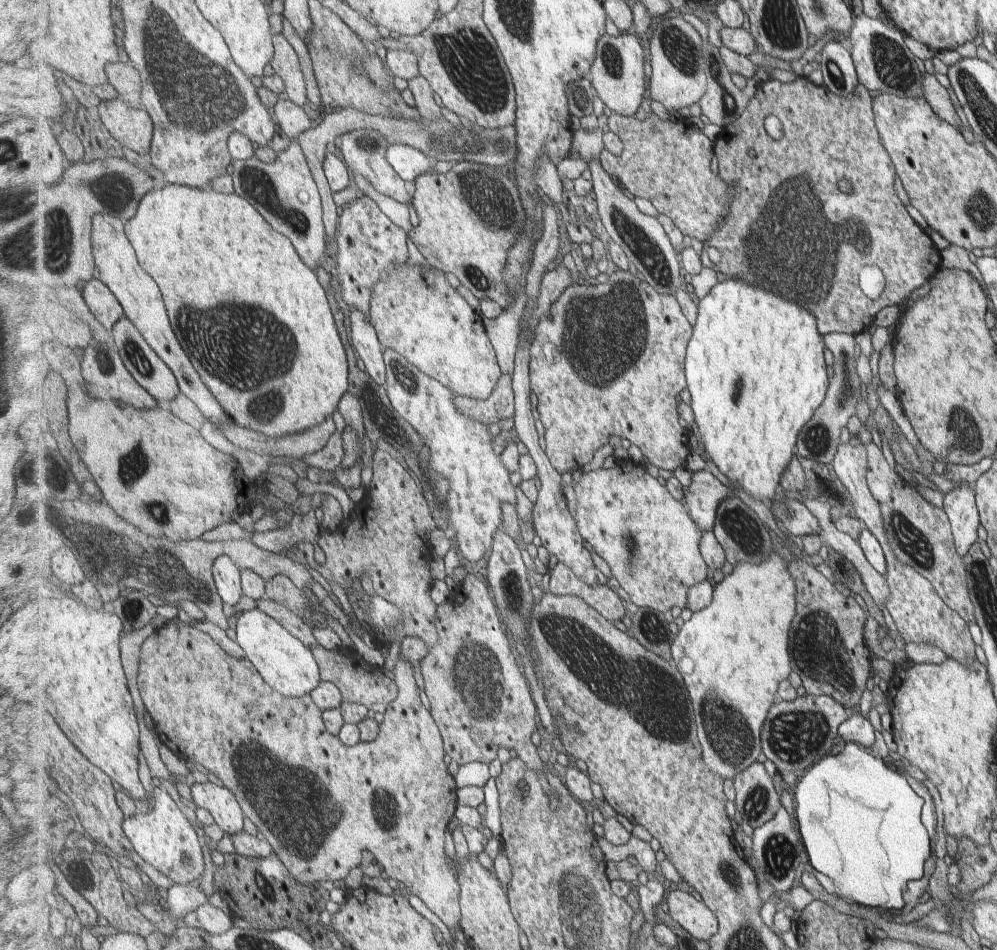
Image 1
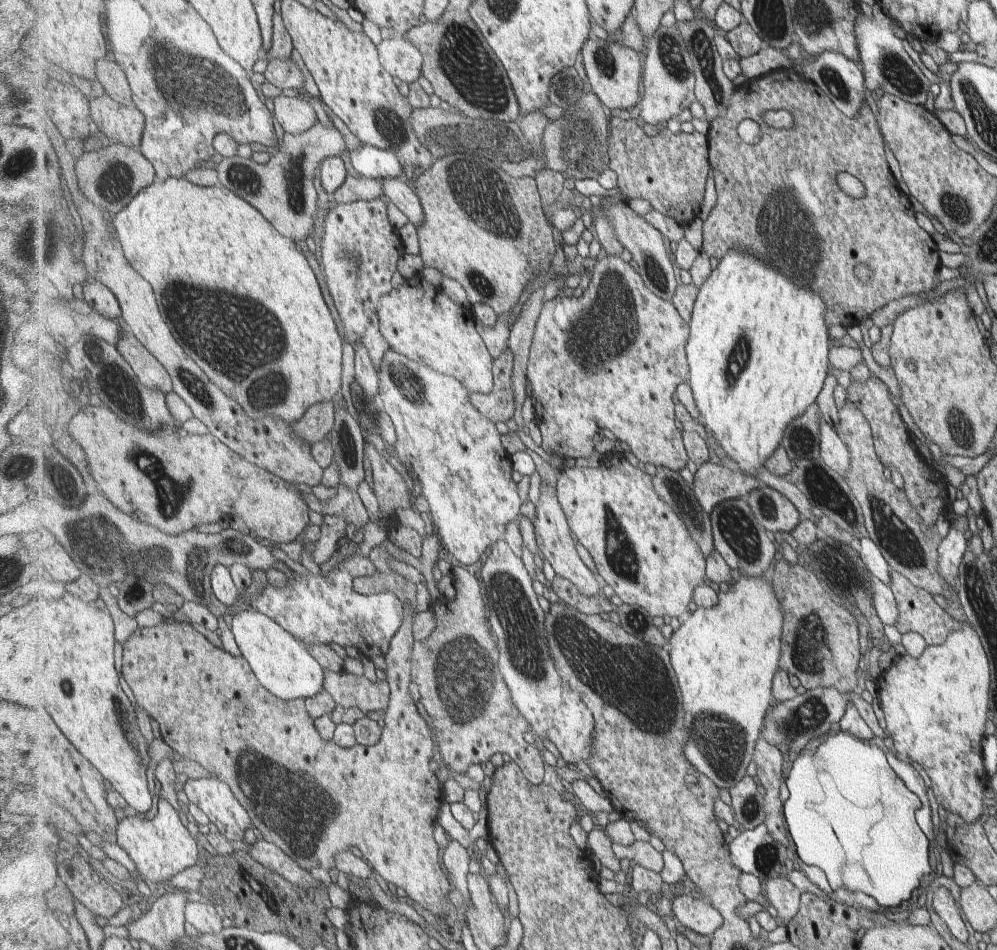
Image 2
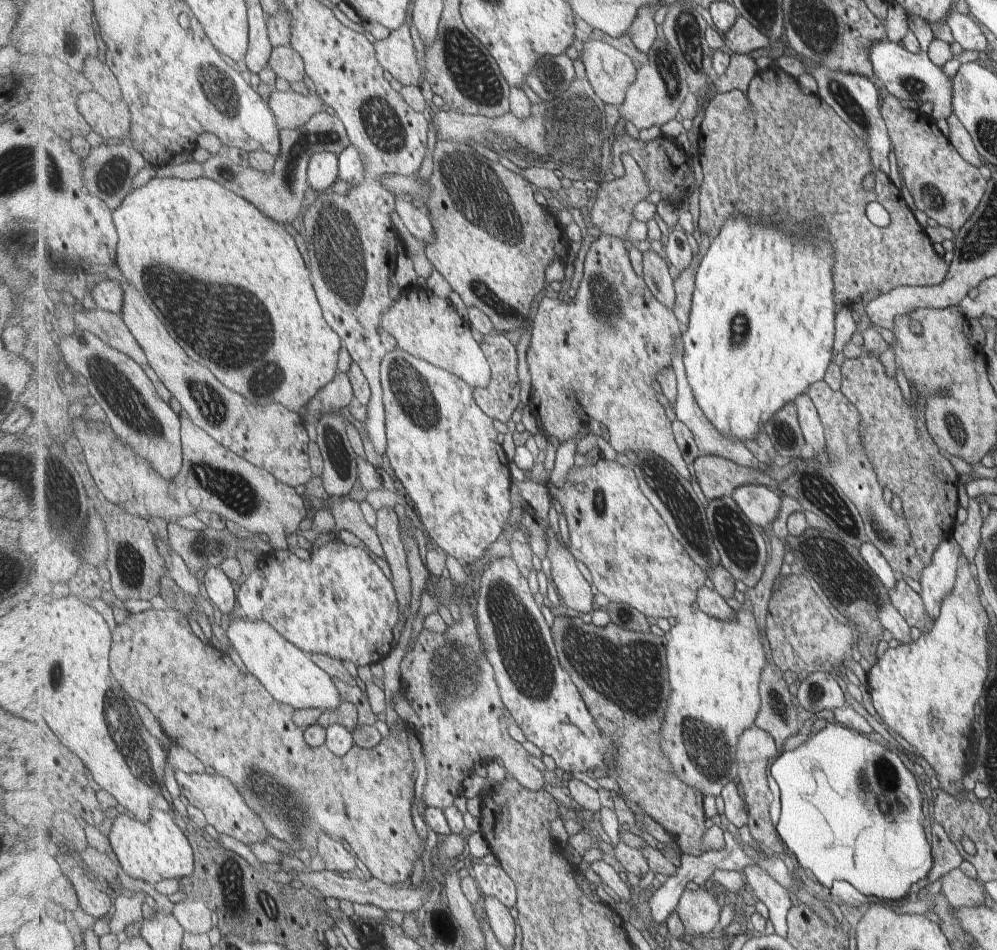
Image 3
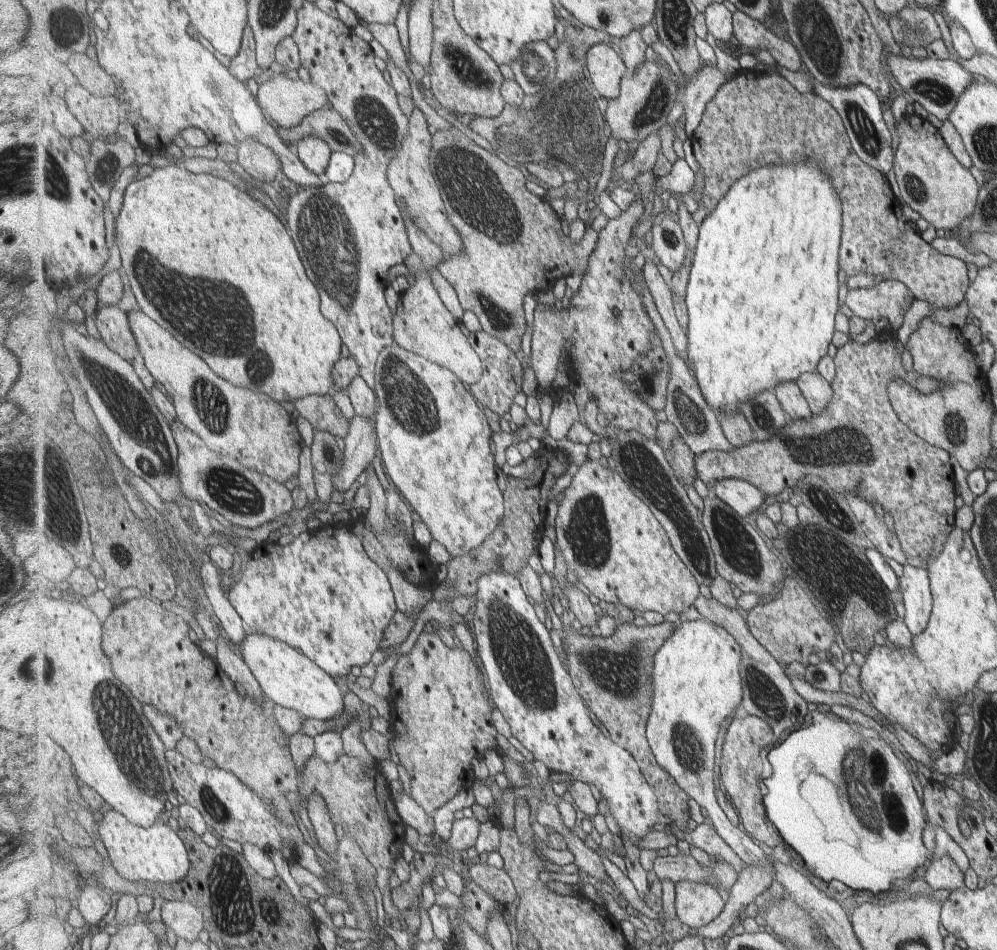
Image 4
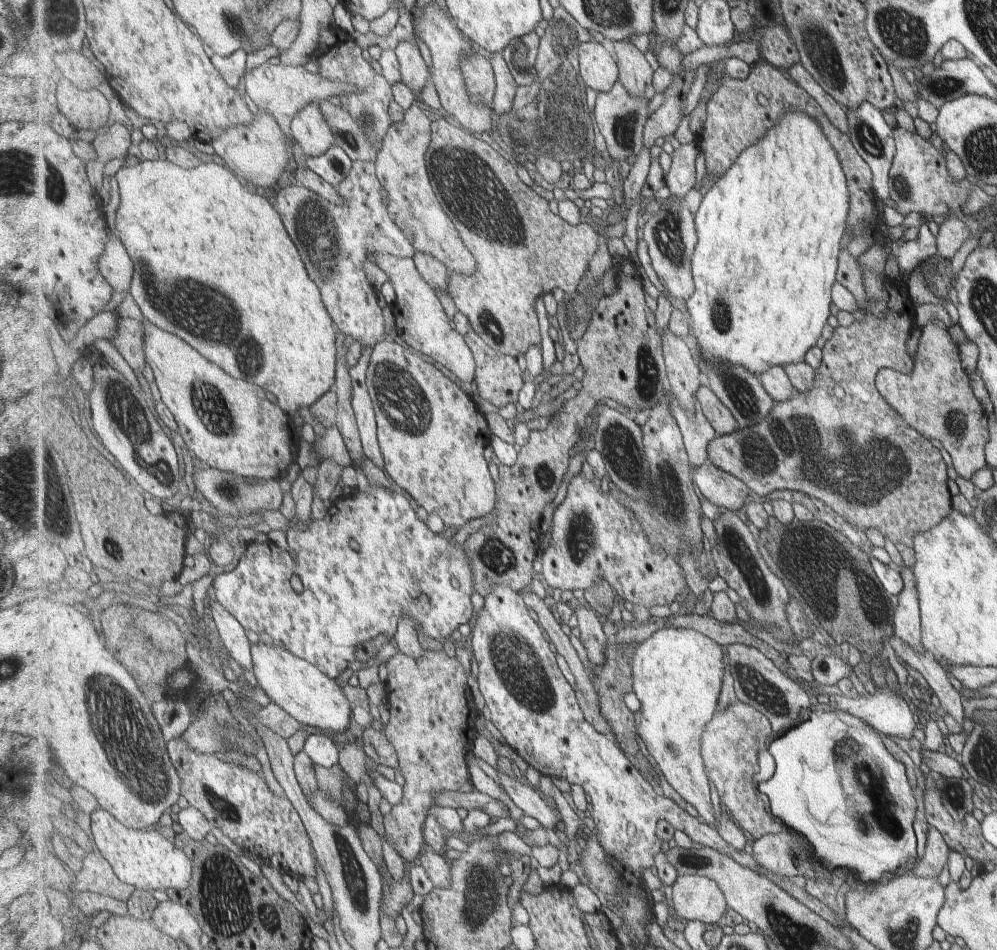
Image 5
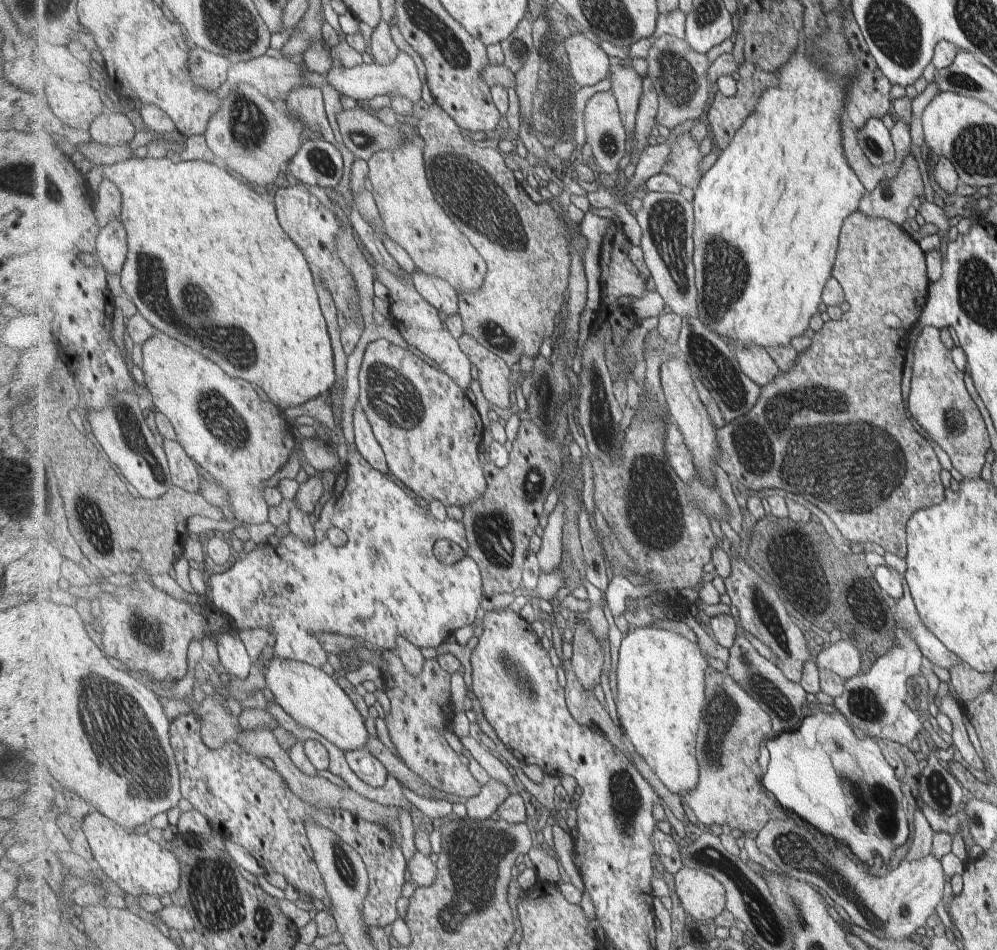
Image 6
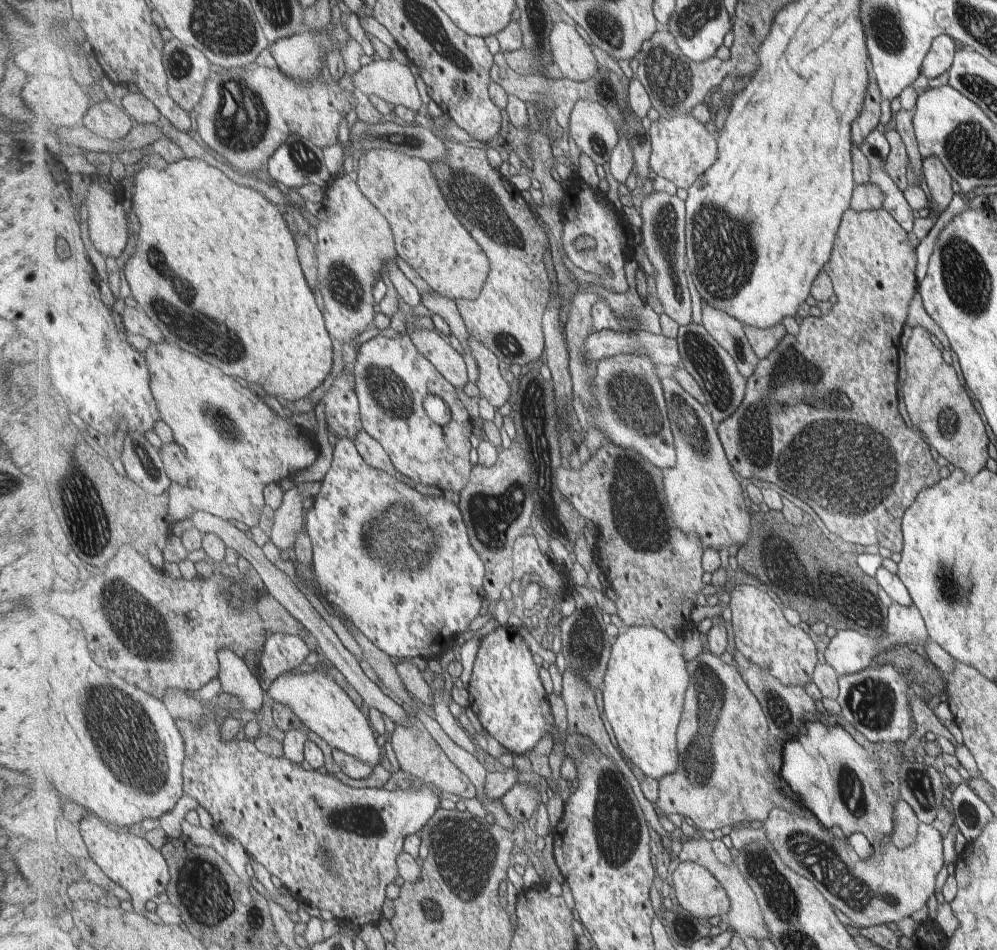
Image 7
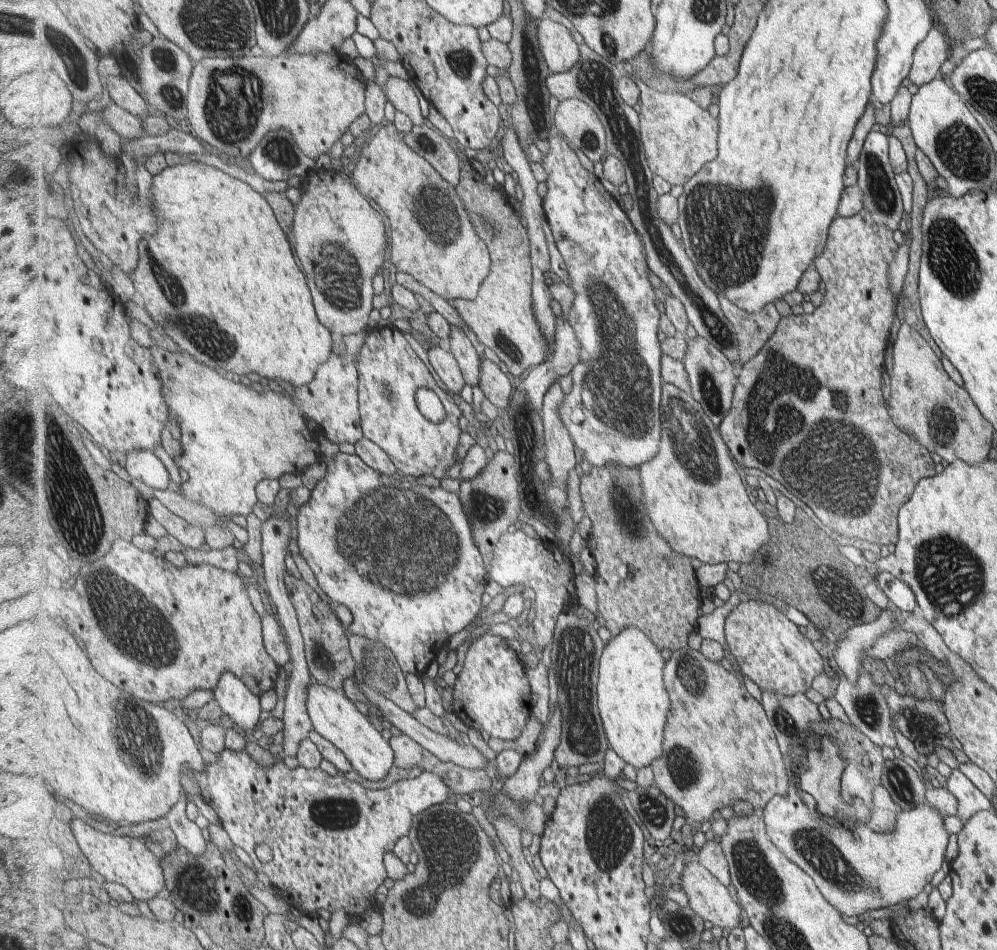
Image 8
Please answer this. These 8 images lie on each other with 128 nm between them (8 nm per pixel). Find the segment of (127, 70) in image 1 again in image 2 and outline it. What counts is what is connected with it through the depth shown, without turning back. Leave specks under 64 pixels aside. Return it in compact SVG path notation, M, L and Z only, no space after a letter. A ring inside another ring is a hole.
M97 60L95 76L98 82L103 84L105 93L114 101L123 106L133 105L132 88L127 82L127 76L121 66L117 66L113 60Z

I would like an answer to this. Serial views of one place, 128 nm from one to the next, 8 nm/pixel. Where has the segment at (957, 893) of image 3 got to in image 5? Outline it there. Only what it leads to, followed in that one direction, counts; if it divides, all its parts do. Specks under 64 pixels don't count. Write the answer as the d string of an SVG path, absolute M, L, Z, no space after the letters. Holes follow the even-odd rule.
M927 827L927 838L923 856L914 863L912 872L917 876L935 877L939 875L943 866L947 864L948 846L941 834L934 828Z

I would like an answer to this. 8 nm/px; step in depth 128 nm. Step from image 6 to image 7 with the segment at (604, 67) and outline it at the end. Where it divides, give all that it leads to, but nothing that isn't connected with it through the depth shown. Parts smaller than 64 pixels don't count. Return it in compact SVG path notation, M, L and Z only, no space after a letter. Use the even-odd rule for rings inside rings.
M560 21L550 32L548 49L563 76L577 82L593 80L601 66L591 52L589 42L575 30L573 24Z

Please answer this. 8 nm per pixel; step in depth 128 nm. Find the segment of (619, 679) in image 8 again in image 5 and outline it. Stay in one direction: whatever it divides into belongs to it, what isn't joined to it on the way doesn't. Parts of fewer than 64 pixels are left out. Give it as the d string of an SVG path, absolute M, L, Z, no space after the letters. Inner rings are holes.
M667 626L656 631L643 642L637 645L634 644L634 647L633 675L635 676L635 694L636 698L640 701L640 708L638 711L635 711L635 718L638 723L639 736L641 736L641 740L644 742L646 750L654 758L670 786L699 812L699 816L703 820L709 825L717 826L719 821L715 818L715 812L713 812L713 806L711 805L711 782L707 779L707 772L705 772L705 766L703 766L701 748L703 746L703 734L706 733L707 724L713 720L713 714L715 714L715 710L717 710L717 702L719 702L719 694L721 694L721 683L723 682L723 670L725 667L728 667L728 664L723 662L724 655L728 658L727 647L717 644L717 642L711 638L708 638L701 632L692 628L678 629Z

